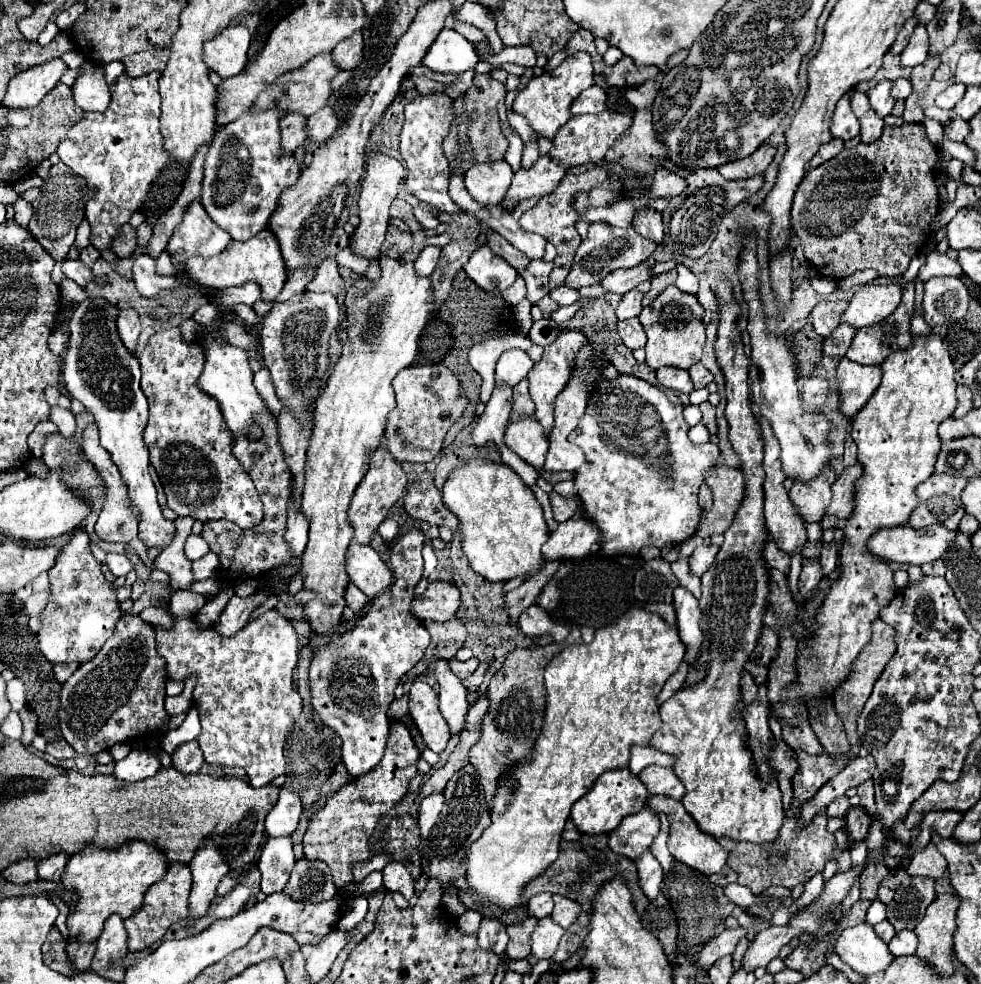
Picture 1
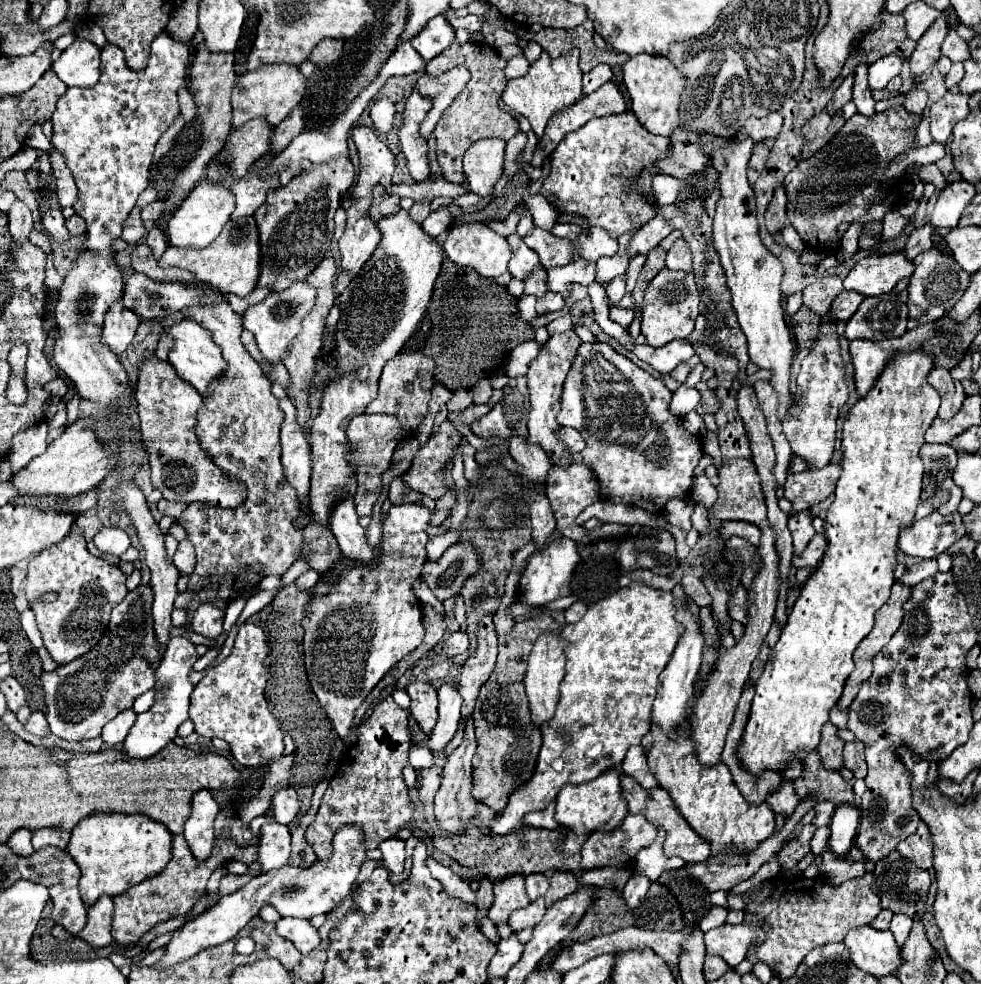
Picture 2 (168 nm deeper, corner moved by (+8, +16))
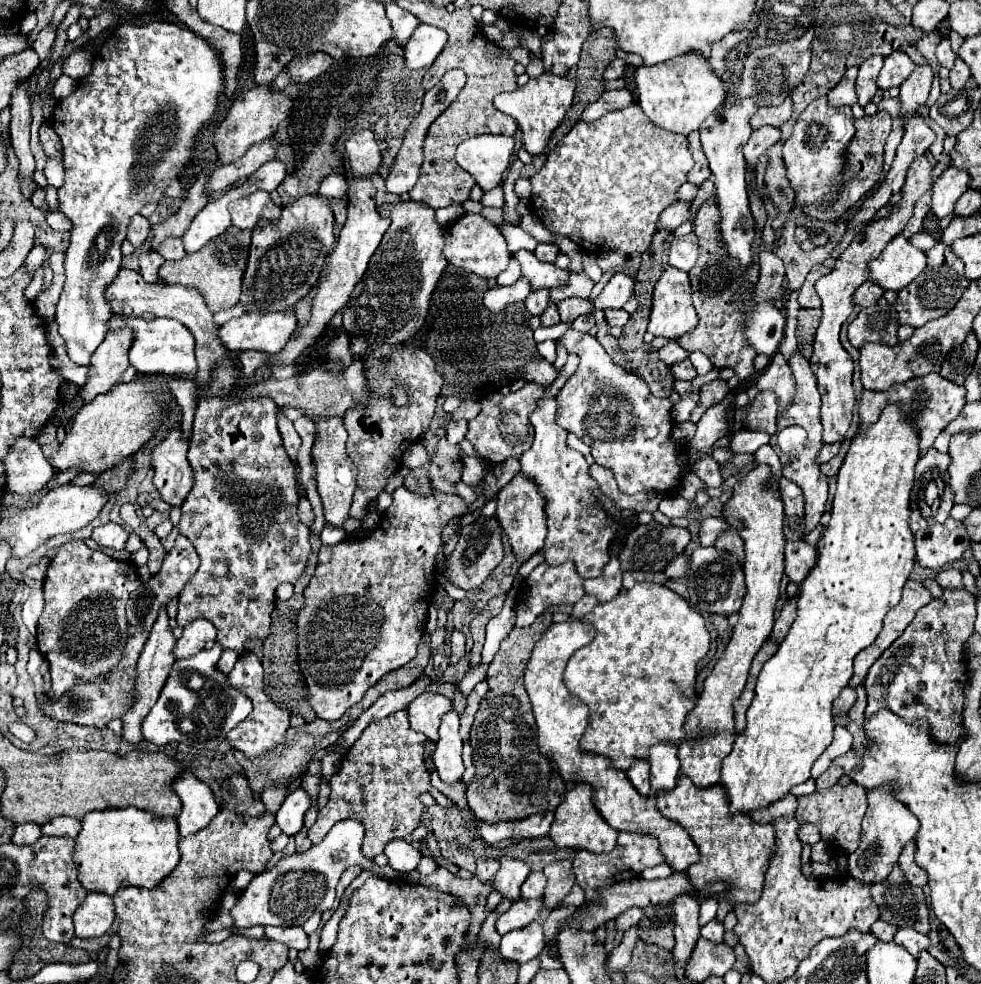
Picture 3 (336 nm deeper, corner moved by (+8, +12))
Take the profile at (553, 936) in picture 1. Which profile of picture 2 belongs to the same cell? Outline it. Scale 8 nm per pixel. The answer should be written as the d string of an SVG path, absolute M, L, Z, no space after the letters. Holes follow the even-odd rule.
M538 898L538 900L534 900L530 906L526 906L526 908L518 910L518 912L514 912L514 914L510 916L508 924L510 924L510 928L512 928L514 932L524 930L524 928L534 928L536 924L540 924L540 920L542 920L544 914L546 914L544 898Z

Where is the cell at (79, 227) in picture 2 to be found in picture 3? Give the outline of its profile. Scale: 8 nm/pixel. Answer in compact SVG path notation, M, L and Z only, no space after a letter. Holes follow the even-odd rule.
M46 212L46 222L50 224L52 230L60 230L60 232L68 232L72 228L70 220L62 212Z

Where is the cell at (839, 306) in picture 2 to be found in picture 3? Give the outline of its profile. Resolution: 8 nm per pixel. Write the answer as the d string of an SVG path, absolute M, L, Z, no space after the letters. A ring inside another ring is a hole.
M864 282L856 294L854 294L854 302L856 302L856 308L868 308L868 306L874 306L884 294L884 288L874 284L874 282Z

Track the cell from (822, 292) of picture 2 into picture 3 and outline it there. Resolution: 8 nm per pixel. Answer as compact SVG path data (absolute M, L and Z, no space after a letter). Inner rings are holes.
M818 266L818 268L814 268L810 272L810 276L806 276L806 280L804 280L802 288L800 288L800 298L798 298L798 302L800 302L802 308L820 308L820 298L818 298L816 290L814 290L814 282L820 276L824 276L822 268L828 268L828 266Z

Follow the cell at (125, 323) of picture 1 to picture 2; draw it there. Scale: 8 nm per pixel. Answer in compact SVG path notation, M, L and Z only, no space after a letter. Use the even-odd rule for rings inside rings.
M120 300L114 302L106 312L102 342L110 346L110 350L114 350L116 354L122 354L132 342L132 338L136 336L138 324L140 324L140 318L134 312L130 312L128 308L122 308Z

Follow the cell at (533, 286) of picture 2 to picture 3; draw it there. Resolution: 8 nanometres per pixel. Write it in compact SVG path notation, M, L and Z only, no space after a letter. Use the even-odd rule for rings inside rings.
M536 290L536 292L530 292L530 296L526 298L526 310L532 314L532 316L540 316L548 304L550 304L550 292L548 290Z

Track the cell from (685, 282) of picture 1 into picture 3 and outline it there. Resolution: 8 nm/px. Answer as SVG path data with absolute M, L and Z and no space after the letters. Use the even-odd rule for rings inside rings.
M694 232L674 238L670 246L670 266L680 268L680 270L690 270L696 264L698 256L698 238Z

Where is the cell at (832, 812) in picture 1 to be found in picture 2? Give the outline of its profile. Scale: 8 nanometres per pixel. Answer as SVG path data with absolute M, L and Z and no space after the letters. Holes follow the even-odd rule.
M822 800L816 804L816 818L812 820L816 826L828 826L830 820L832 820L832 814L834 814L834 804L830 800Z

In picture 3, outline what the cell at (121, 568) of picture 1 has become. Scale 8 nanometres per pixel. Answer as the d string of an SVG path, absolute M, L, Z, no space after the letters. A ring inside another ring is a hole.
M108 522L104 526L94 528L92 540L96 540L98 546L108 546L108 548L114 548L114 550L122 550L126 540L128 540L128 530L120 524Z

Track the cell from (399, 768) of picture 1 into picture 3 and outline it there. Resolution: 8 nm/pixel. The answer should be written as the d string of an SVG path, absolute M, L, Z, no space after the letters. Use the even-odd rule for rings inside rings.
M400 710L400 712L394 712L394 714L386 716L386 720L378 720L374 724L368 724L368 728L364 728L364 732L360 734L360 738L344 754L340 770L330 778L332 792L330 792L328 804L324 808L320 808L318 820L308 830L310 842L312 844L322 842L322 838L328 834L328 830L336 822L346 820L346 818L356 818L356 820L364 822L364 828L366 828L364 854L370 860L376 858L378 854L382 854L384 846L390 840L408 838L414 832L414 828L418 826L418 822L422 818L422 812L424 812L424 804L420 802L420 794L432 790L430 772L426 772L426 762L424 762L424 742L426 742L426 736L418 734L418 732L414 732L410 728L406 710Z

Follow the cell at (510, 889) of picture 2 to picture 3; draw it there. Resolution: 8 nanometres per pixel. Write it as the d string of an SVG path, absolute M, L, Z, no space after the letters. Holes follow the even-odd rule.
M502 856L500 858L500 870L494 878L494 888L502 892L504 898L518 900L520 898L520 886L530 874L530 866L524 860Z

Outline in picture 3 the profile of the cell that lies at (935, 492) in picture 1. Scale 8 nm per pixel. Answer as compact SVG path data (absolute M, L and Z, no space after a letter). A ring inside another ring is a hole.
M930 448L916 464L916 476L914 476L914 488L910 492L910 530L924 528L926 524L944 522L950 516L950 510L954 506L954 496L948 486L948 464L950 456L938 452L936 448Z

